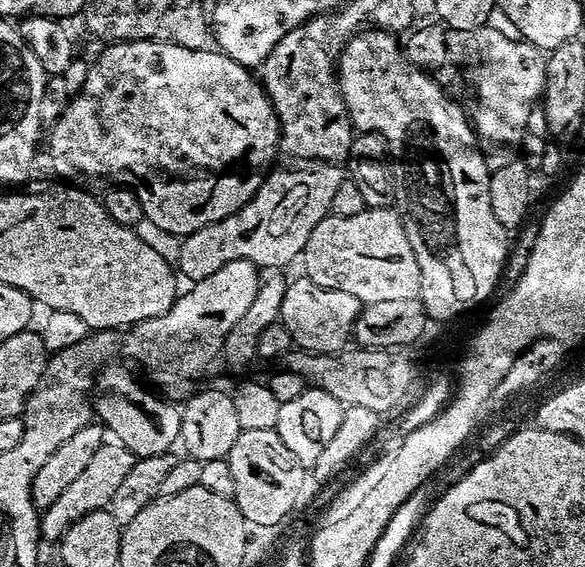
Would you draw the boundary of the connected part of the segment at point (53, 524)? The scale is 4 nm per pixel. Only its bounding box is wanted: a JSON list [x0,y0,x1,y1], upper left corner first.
[40,442,137,541]

